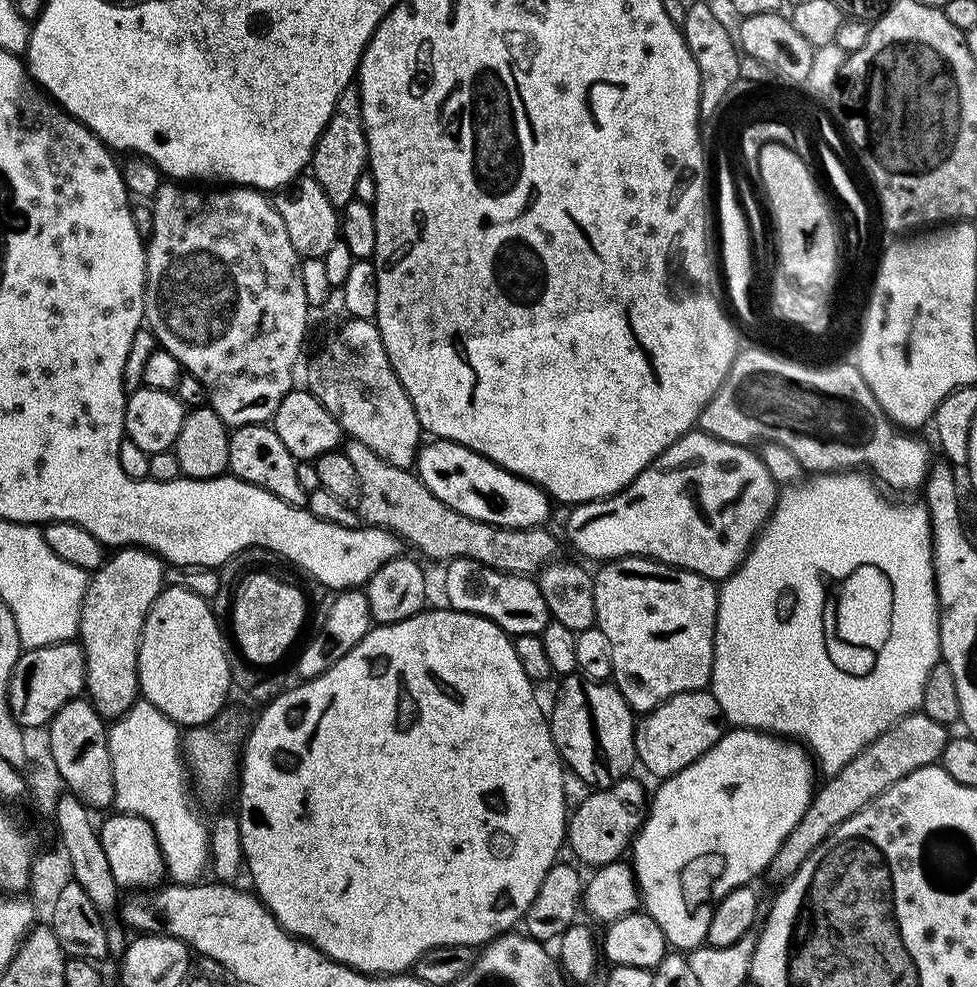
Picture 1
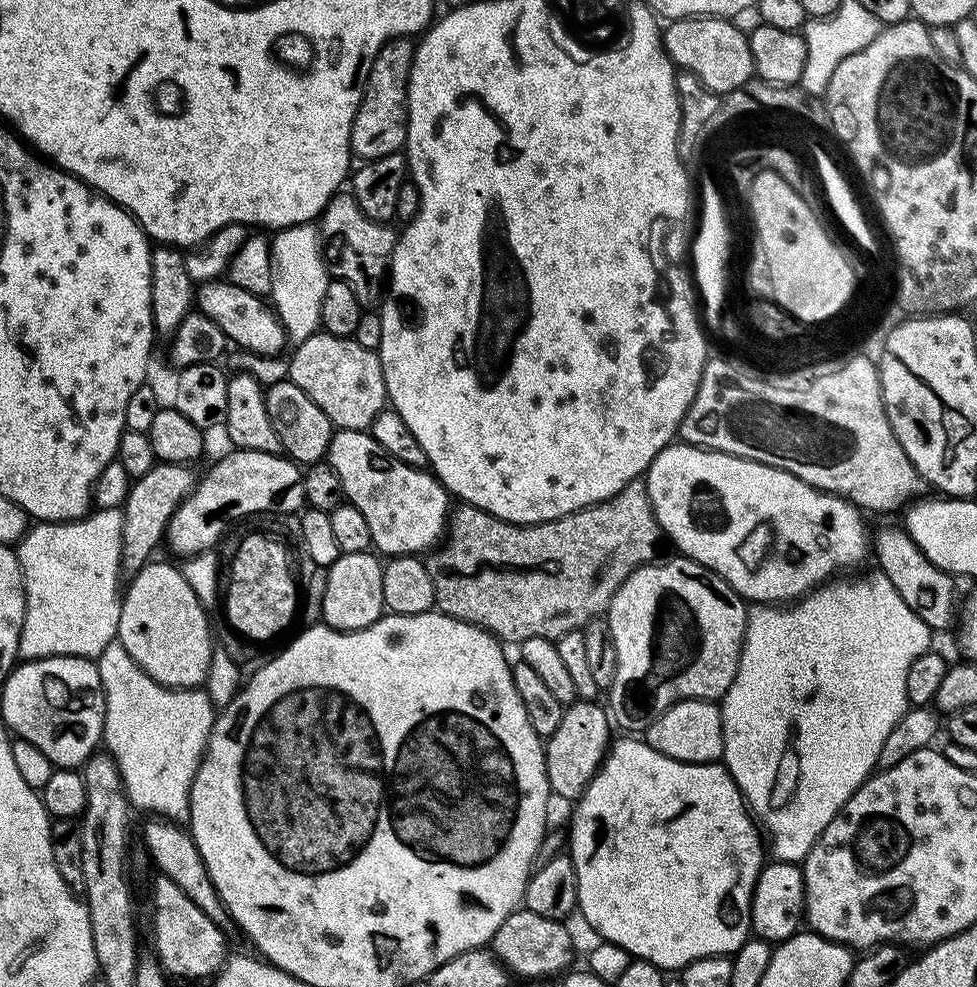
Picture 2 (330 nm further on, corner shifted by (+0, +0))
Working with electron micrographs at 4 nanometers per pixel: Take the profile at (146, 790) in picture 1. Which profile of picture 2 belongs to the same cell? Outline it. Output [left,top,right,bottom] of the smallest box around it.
[95,639,218,821]

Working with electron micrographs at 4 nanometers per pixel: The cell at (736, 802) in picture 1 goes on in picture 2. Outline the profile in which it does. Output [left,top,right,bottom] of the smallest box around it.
[566,734,766,970]

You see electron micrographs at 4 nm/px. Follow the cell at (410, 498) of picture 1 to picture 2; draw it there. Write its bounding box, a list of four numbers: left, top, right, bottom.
[426,479,662,646]

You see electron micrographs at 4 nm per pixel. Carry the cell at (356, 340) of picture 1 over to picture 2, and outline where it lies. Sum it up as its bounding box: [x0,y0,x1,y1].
[287,330,388,432]

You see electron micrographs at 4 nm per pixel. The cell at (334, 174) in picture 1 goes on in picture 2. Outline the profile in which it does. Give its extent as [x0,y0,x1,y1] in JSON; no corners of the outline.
[350,36,416,162]

